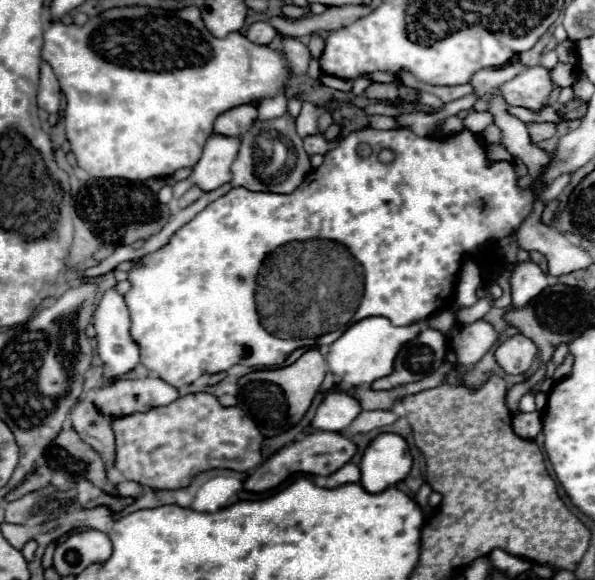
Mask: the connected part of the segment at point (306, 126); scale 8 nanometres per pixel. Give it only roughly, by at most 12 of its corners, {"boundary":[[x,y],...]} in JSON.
{"boundary":[[304,101],[296,119],[300,137],[318,131],[318,107]]}

